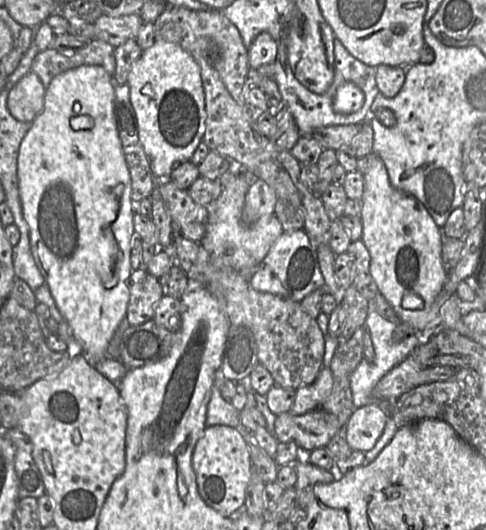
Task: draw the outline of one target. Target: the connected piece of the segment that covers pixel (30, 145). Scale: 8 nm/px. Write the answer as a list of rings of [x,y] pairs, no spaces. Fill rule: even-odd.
[[[82,65],[55,76],[45,92],[43,110],[31,122],[31,127],[21,141],[17,162],[18,190],[23,218],[29,227],[31,252],[36,265],[48,285],[55,304],[64,321],[70,326],[74,338],[89,361],[108,357],[107,348],[117,328],[125,319],[130,297],[128,280],[132,272],[130,254],[135,233],[131,199],[131,178],[125,160],[114,116],[114,81],[106,70],[97,65]]]

